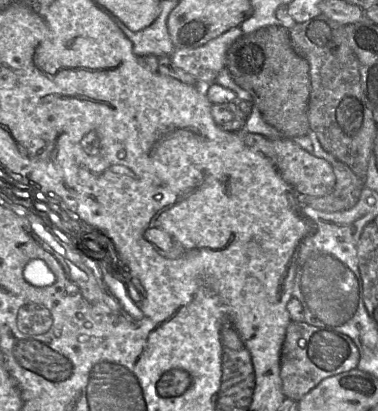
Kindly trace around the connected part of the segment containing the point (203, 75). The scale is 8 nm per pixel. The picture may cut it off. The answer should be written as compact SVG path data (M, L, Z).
M240 26L233 27L220 36L196 48L175 48L173 63L193 75L200 88L215 83L219 73L225 68L227 51L243 35Z

